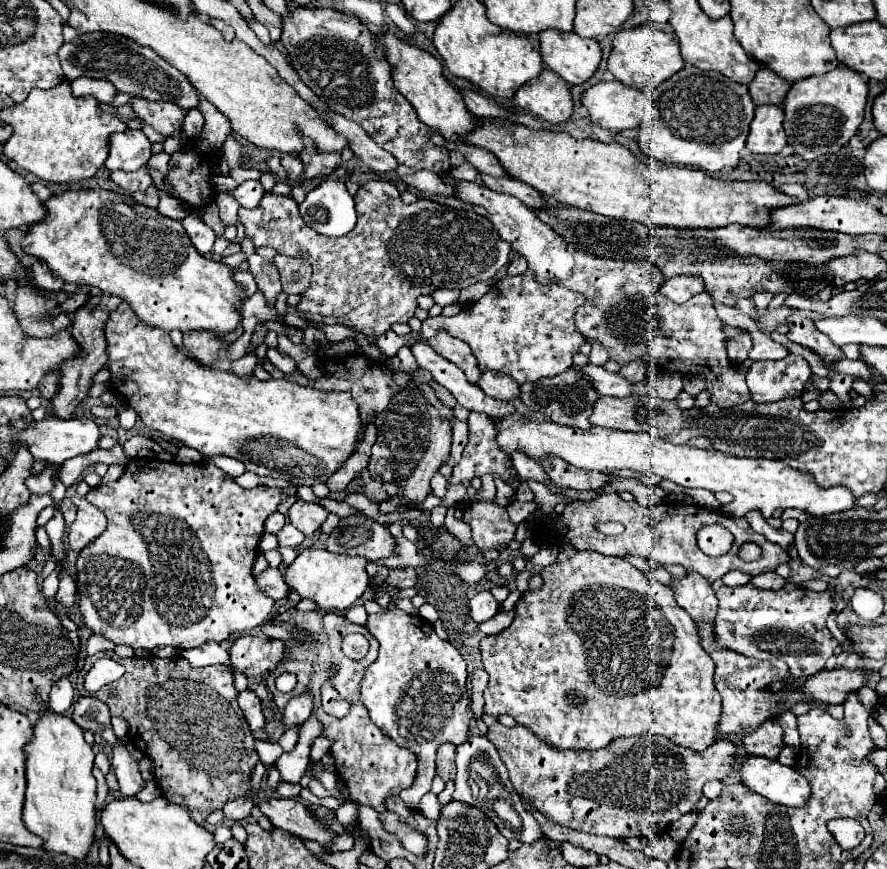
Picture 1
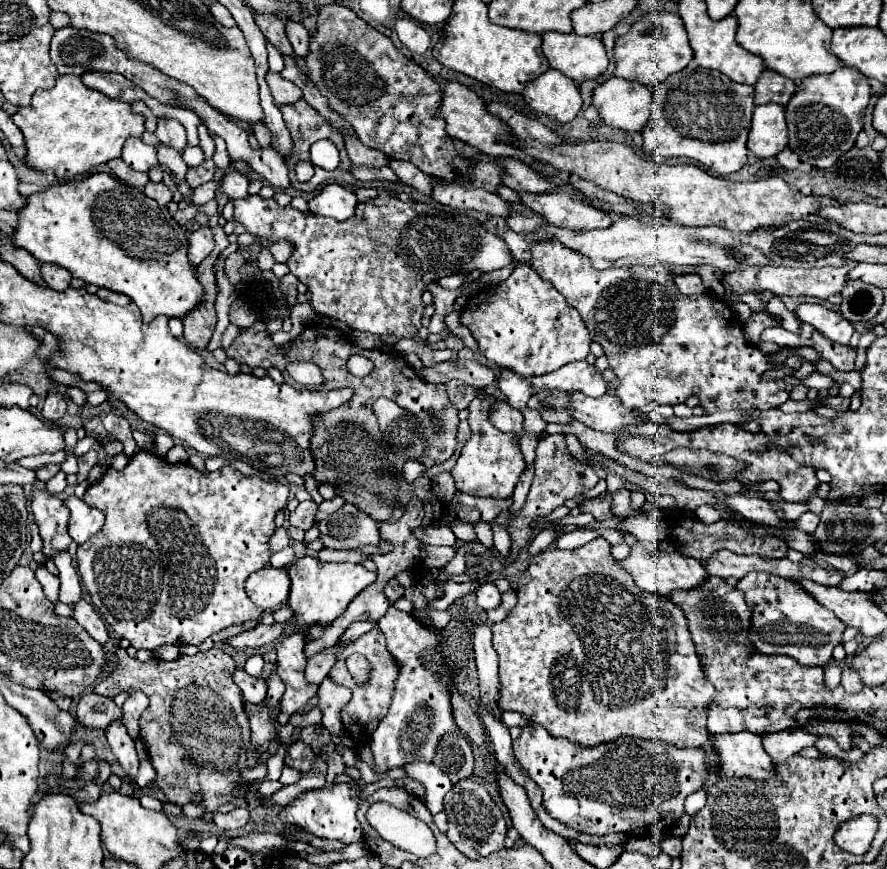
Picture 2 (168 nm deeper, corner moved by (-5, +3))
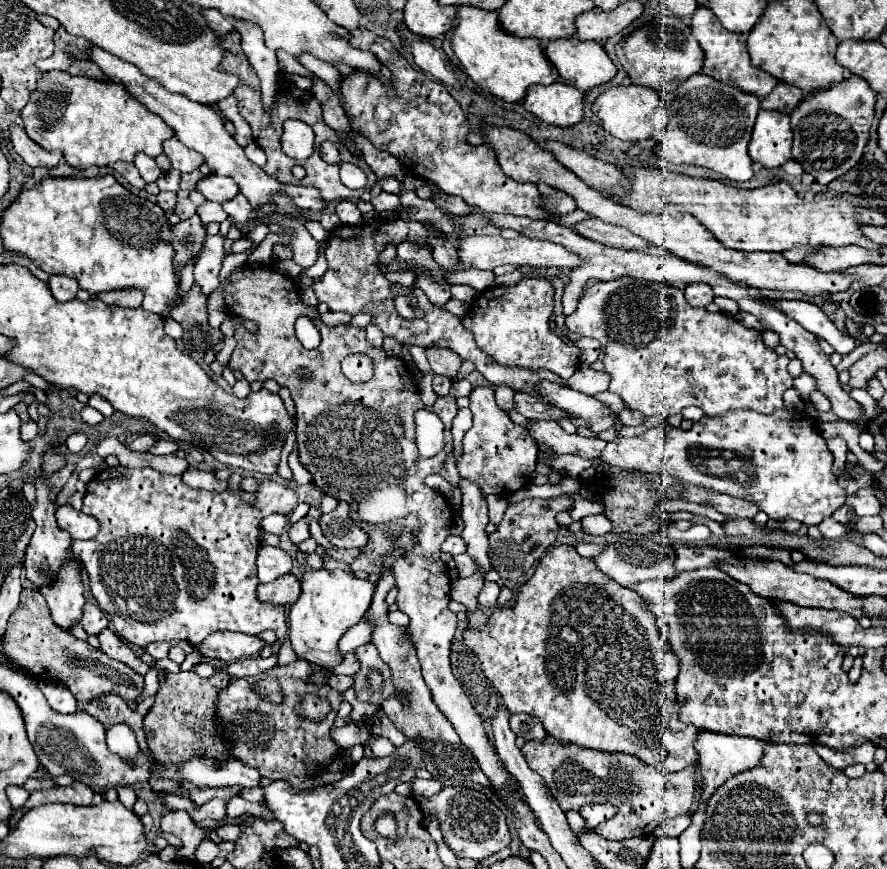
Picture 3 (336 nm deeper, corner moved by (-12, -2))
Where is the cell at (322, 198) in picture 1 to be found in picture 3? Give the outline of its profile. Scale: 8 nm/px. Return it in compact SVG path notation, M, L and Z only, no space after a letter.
M340 201L336 205L336 215L340 217L342 225L358 225L358 223L362 223L362 213L358 211L354 201Z

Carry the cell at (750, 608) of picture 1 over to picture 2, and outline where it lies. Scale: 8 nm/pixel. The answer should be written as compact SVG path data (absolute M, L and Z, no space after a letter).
M747 574L737 588L745 592L745 600L753 608L749 642L761 654L793 656L803 666L825 666L831 662L831 652L845 632L845 624L831 610L817 606L817 602L813 602L813 598L809 598L799 586L793 586L791 580L773 574Z

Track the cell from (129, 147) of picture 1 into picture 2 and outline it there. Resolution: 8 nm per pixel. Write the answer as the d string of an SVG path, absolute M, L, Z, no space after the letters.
M129 138L123 146L123 156L121 156L133 170L139 172L149 172L151 168L155 168L159 164L157 160L157 152L153 146L145 144L139 138Z

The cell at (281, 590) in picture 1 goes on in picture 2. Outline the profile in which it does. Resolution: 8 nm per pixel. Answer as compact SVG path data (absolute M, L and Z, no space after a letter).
M263 568L245 582L247 596L265 612L275 612L289 598L289 574L285 568Z

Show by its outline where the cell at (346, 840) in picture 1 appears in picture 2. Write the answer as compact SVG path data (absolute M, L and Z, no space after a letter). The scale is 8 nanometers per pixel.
M311 838L309 844L311 844L313 848L317 848L317 850L324 850L326 852L339 851L346 846L338 840L329 840L325 838Z

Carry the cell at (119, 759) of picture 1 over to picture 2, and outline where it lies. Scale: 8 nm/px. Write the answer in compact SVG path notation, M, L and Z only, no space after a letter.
M123 722L109 724L105 728L105 738L107 738L107 744L111 746L111 752L115 754L117 762L125 770L125 774L129 778L135 778L137 770L139 770L139 758L137 758L137 752L135 752L133 738L127 734Z

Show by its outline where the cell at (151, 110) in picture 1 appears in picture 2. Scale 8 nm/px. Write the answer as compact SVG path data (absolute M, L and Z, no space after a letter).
M159 120L157 122L157 130L155 136L161 144L171 146L179 152L183 152L183 148L187 146L187 138L185 138L185 128L181 122L177 120Z

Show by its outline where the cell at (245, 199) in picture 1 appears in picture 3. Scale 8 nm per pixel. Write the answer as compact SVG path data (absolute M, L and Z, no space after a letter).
M208 175L198 181L198 191L208 199L216 203L226 203L228 199L234 199L240 189L232 177L218 177L218 175Z

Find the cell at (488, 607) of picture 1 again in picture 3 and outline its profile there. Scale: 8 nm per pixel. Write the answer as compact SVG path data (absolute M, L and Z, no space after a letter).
M492 581L484 583L484 589L482 589L482 593L480 593L480 605L482 605L482 607L496 607L498 595L500 595L498 583L492 583Z

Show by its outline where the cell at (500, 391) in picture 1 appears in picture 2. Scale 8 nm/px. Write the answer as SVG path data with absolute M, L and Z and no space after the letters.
M453 358L453 360L445 360L441 364L435 364L433 368L427 368L421 372L425 376L425 380L429 382L441 382L441 384L447 384L449 380L457 378L461 382L467 382L469 386L475 386L479 390L483 390L485 386L493 384L495 376L493 376L493 370L479 364L477 360L459 360L459 358Z

